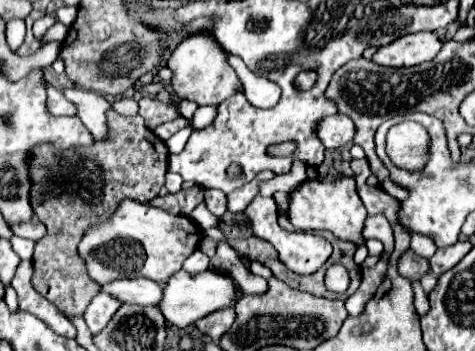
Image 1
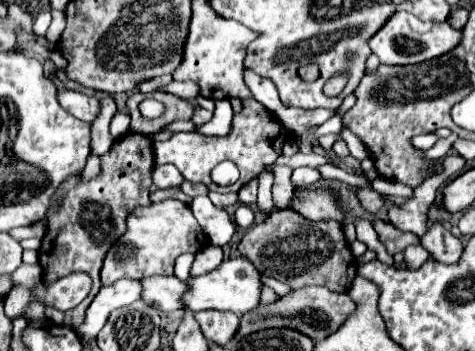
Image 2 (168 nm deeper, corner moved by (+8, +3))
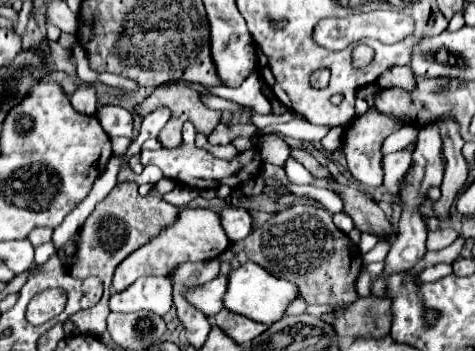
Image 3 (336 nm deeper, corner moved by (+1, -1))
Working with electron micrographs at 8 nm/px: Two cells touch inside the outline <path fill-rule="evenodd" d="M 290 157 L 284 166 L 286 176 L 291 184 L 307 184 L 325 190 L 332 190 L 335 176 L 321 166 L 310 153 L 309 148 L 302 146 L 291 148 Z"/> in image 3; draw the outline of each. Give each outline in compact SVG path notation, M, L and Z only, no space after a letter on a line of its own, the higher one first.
M302 146L291 148L290 157L293 157L294 160L300 162L301 165L305 166L311 174L315 177L332 177L332 174L328 171L327 168L321 166L320 162L316 160L310 153L309 148Z
M293 157L287 159L286 166L284 166L286 176L291 184L307 184L317 188L324 188L325 190L332 190L335 176L332 177L315 177L305 166L301 165L300 162L294 160Z

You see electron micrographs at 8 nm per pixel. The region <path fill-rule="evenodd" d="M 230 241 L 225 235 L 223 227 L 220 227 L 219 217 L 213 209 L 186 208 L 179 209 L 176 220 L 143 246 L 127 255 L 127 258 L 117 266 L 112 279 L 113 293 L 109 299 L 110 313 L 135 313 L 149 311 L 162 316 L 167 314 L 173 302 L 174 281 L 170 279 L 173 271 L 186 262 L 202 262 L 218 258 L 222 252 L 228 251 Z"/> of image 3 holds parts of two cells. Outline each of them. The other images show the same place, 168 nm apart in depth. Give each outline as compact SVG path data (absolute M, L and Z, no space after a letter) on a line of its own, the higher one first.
M186 208L179 209L176 220L143 246L127 255L117 266L112 279L112 290L123 291L137 280L146 276L171 277L173 271L186 262L202 262L218 258L222 252L228 251L230 241L220 227L219 217L213 209Z
M170 277L137 278L123 291L113 291L108 303L110 313L149 311L163 317L174 304L173 291L174 281Z

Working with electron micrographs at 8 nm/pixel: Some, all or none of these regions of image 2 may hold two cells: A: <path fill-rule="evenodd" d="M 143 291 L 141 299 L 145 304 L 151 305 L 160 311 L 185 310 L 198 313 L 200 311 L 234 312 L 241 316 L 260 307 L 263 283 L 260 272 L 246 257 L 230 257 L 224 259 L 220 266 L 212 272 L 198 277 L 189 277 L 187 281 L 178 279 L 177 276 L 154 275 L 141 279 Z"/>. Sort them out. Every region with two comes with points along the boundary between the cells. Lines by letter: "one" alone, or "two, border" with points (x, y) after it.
A: two, border (187, 281), (188, 289), (181, 297), (182, 309)

